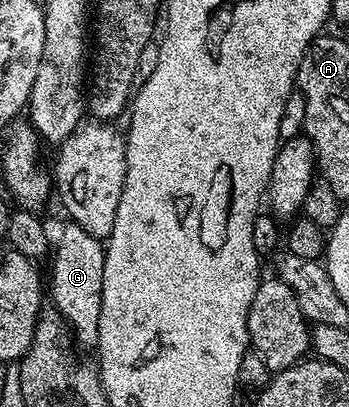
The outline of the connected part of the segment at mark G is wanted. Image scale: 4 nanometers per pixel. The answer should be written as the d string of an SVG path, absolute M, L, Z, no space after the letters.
M67 223L59 233L59 242L54 242L51 261L51 281L49 277L49 301L56 313L67 322L71 336L76 342L94 346L99 340L99 316L101 315L101 295L103 294L103 272L105 271L105 245L100 238L89 235L81 226Z

